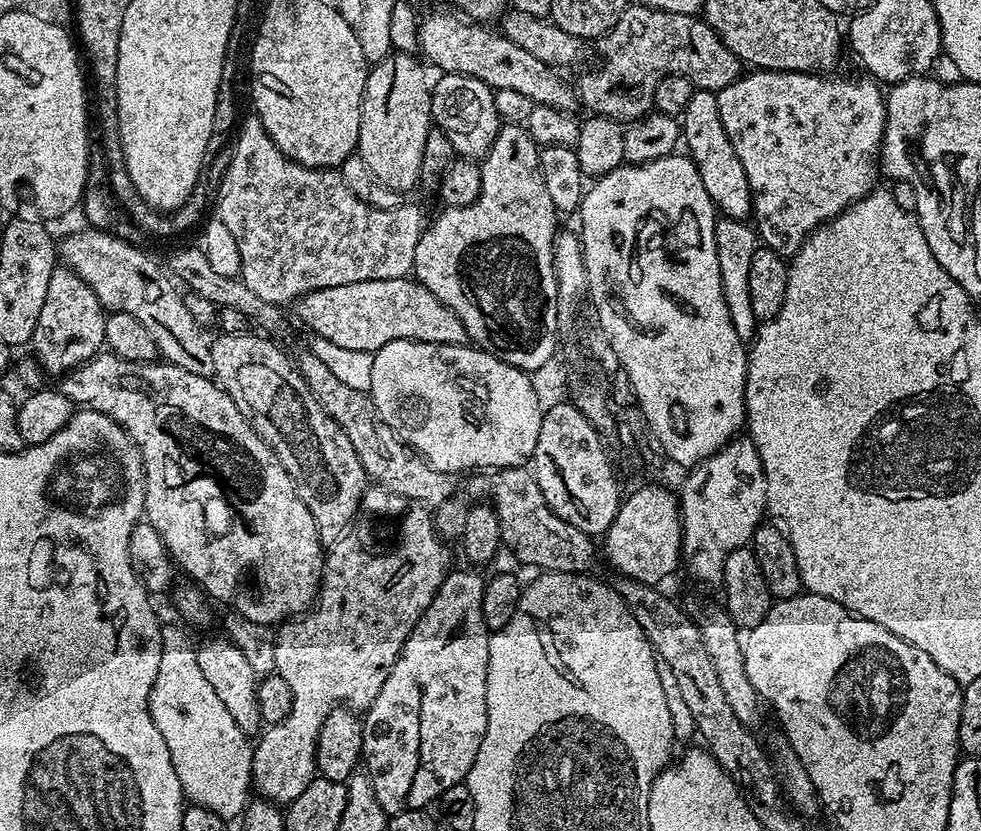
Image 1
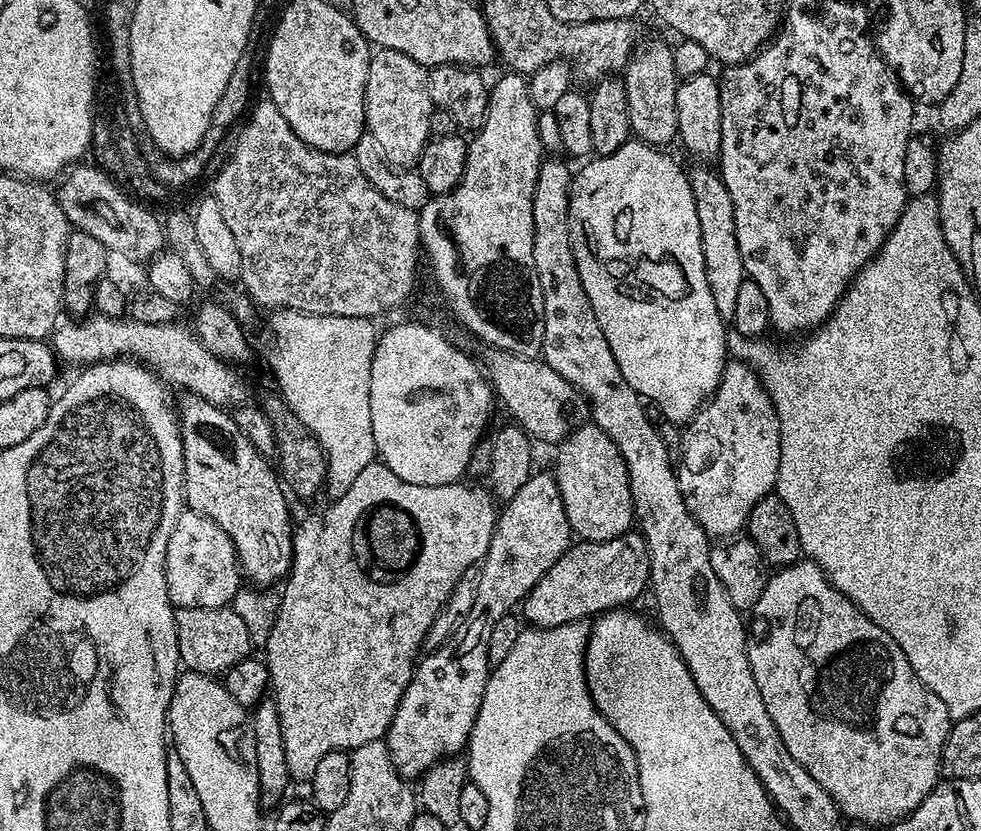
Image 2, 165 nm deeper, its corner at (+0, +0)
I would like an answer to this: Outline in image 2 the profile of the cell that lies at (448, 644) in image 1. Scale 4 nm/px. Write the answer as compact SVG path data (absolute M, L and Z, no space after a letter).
M533 471L522 490L499 509L490 550L478 568L480 581L476 584L476 597L464 616L468 625L458 629L437 652L425 655L417 663L402 694L402 702L398 702L386 743L392 764L405 780L419 781L438 761L467 749L490 675L486 646L490 646L493 622L509 615L512 607L523 601L538 578L542 578L573 543L574 533L566 518L566 506L555 475L551 471Z

